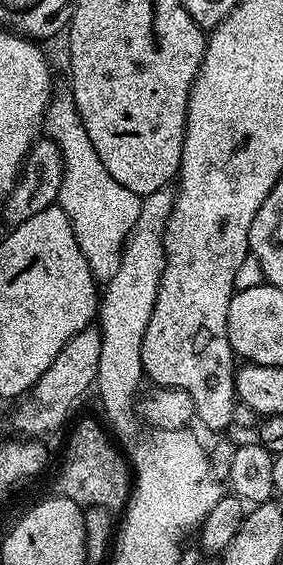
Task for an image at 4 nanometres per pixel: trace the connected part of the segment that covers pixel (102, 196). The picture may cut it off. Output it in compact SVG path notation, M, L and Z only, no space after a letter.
M55 93L51 97L44 134L58 145L64 160L64 180L56 205L66 213L72 232L76 232L76 244L80 244L80 252L84 252L84 260L88 260L94 281L107 284L120 269L122 249L140 215L142 198L116 184L100 156L96 156L96 148L92 148L92 140L88 140L88 132L84 132L84 120L76 108L73 94Z

